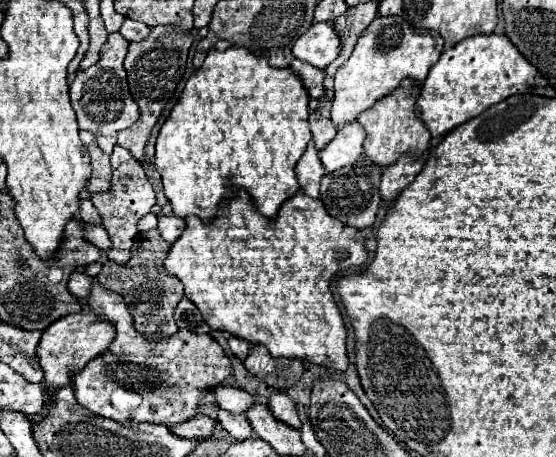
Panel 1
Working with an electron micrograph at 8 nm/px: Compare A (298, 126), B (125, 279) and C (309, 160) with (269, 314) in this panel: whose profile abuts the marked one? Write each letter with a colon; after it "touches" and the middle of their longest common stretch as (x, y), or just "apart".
A: touches (251, 202)
B: touches (171, 275)
C: touches (308, 194)

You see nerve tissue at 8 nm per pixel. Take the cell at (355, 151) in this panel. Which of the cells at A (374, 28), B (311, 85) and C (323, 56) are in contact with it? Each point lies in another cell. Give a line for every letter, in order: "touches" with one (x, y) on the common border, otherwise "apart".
A: touches (346, 124)
B: apart
C: apart

